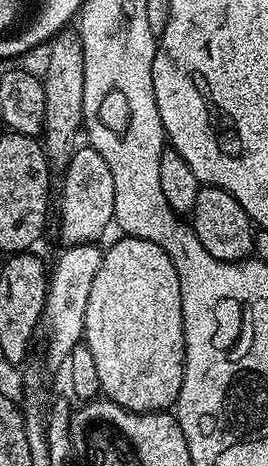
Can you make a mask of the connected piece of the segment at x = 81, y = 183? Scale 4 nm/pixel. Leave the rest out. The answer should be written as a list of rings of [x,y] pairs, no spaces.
[[[88,145],[78,146],[62,174],[61,235],[65,243],[96,244],[114,222],[115,185],[111,169],[99,152]]]

